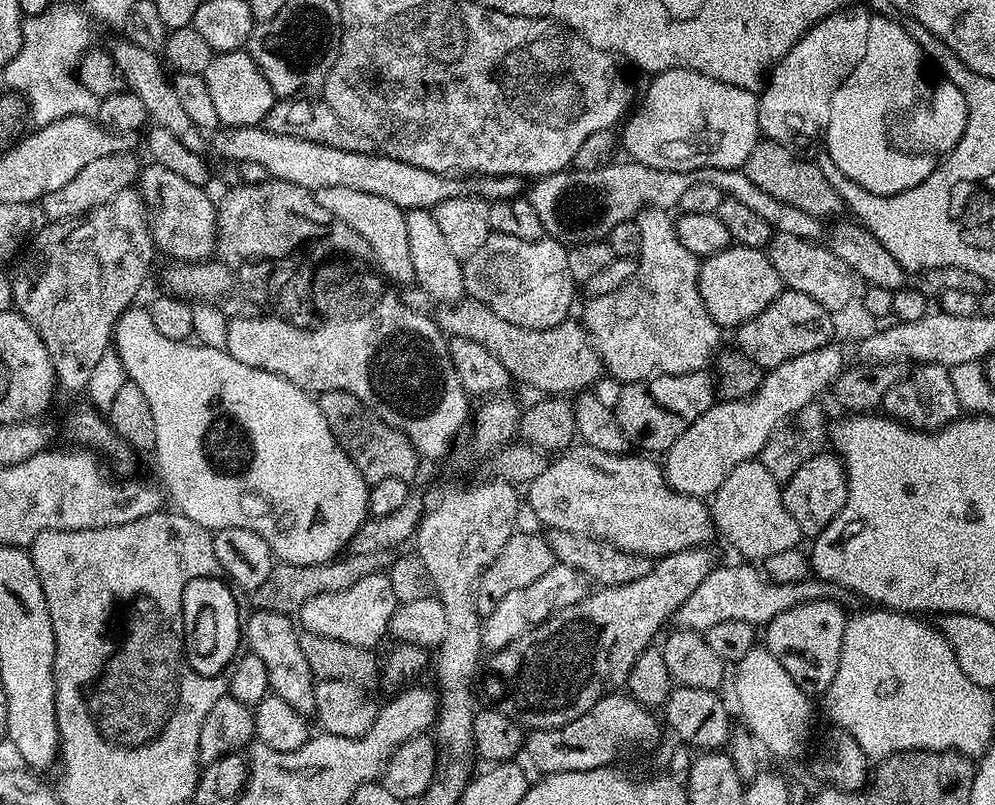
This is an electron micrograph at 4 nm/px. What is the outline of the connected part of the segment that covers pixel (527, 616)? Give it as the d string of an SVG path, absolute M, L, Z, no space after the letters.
M558 562L550 570L546 570L546 574L542 574L542 578L538 578L538 582L530 582L530 586L518 586L518 590L506 594L506 598L502 598L502 602L498 602L498 606L494 606L491 614L483 617L484 648L489 653L500 651L524 632L549 620L558 610L566 610L566 606L574 606L574 602L589 595L589 592L588 577L582 575L578 570Z

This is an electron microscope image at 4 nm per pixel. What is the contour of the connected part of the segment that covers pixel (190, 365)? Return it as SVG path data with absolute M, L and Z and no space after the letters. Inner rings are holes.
M133 306L122 313L119 322L116 323L114 351L122 362L125 377L134 386L139 386L142 395L146 397L146 402L150 402L150 414L154 414L154 430L158 434L154 459L156 459L156 468L160 471L159 483L167 499L176 503L173 504L175 511L190 518L190 522L198 522L198 526L209 530L222 528L254 530L254 534L258 534L258 538L263 538L266 546L270 546L273 557L286 564L325 564L327 560L337 559L341 555L342 549L348 545L350 538L354 538L357 530L364 525L364 521L369 519L370 485L364 481L362 474L358 474L358 466L354 466L354 462L350 462L348 455L340 449L334 434L330 434L330 426L322 414L320 401L313 393L304 392L278 374L270 374L266 370L245 366L225 349L207 348L199 342L165 338L155 328L154 322L150 322L150 314L144 306Z

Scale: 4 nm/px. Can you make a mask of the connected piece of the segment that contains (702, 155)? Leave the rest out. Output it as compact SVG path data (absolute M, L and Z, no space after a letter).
M689 68L658 72L649 80L652 81L644 92L644 101L641 102L640 109L638 104L623 125L625 128L624 136L622 132L622 148L632 155L629 157L635 163L658 170L679 172L693 172L699 168L739 169L743 166L750 150L754 150L762 136L758 122L760 102L757 93L742 90L738 86L730 86L726 82L718 82L718 78L698 74Z

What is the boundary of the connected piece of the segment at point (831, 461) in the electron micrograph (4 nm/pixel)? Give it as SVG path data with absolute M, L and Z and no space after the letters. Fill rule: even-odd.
M821 450L815 456L803 462L793 476L782 484L782 502L790 510L790 518L798 522L801 537L815 538L838 518L842 506L846 506L848 497L848 475L844 461L835 451Z

